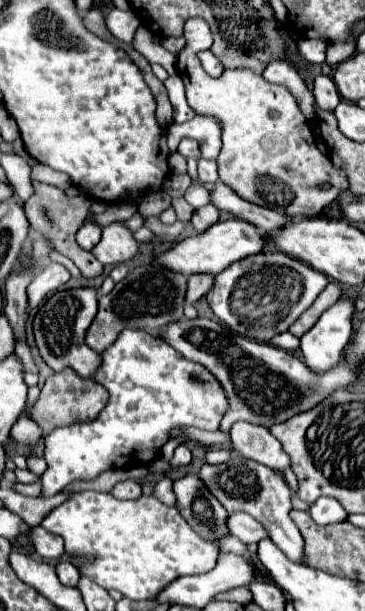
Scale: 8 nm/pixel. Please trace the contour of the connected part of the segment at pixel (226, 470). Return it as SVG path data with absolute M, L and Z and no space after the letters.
M234 456L226 464L210 466L206 464L198 476L204 480L204 484L210 488L210 492L222 502L222 506L232 512L248 512L254 520L260 520L260 524L266 528L268 538L292 560L294 564L304 564L304 540L296 524L290 520L288 512L292 510L290 496L292 490L288 488L284 476L280 472L270 470L268 466L246 460L242 456Z

